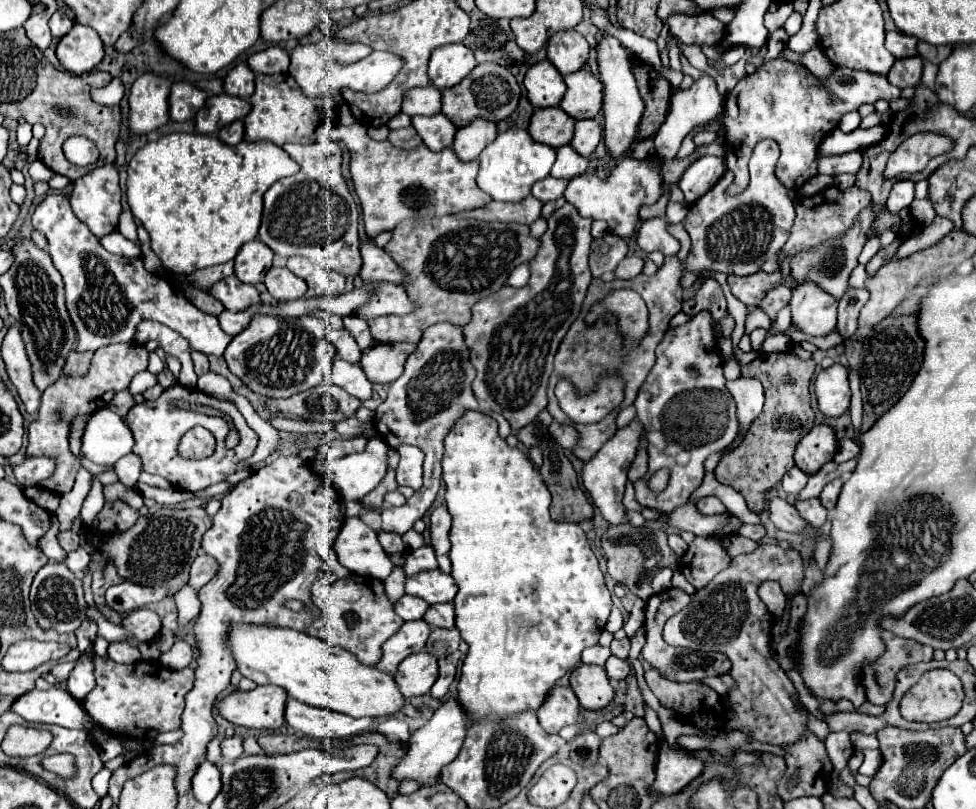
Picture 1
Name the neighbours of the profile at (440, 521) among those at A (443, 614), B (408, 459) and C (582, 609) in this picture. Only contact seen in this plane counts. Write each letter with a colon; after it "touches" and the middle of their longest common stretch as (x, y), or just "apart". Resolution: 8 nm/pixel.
A: apart
B: apart
C: touches (450, 528)

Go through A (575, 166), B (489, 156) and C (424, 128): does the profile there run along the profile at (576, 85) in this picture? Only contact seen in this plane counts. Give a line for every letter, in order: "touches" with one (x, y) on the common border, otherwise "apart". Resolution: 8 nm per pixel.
A: apart
B: apart
C: apart

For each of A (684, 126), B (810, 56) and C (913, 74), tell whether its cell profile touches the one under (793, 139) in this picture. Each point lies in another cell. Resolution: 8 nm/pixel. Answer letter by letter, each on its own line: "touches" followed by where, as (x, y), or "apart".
A: touches (723, 107)
B: touches (808, 68)
C: touches (891, 83)

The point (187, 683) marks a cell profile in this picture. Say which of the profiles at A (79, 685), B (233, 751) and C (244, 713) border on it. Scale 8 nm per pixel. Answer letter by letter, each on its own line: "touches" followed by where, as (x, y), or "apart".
A: touches (94, 677)
B: apart
C: apart

